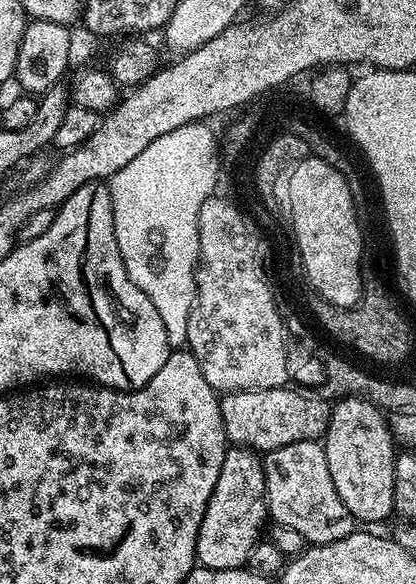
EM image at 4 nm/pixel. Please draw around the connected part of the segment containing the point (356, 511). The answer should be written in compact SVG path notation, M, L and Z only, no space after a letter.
M345 397L337 400L332 405L332 414L330 415L330 423L327 431L324 432L322 444L326 451L326 464L330 467L330 479L334 479L334 491L338 491L338 499L342 499L342 503L346 503L346 511L350 511L350 515L357 522L360 521L384 521L388 516L393 516L394 510L392 504L394 503L394 463L396 462L396 455L398 452L397 442L392 436L390 428L390 421L387 416L377 406L370 401L365 401L362 397Z

